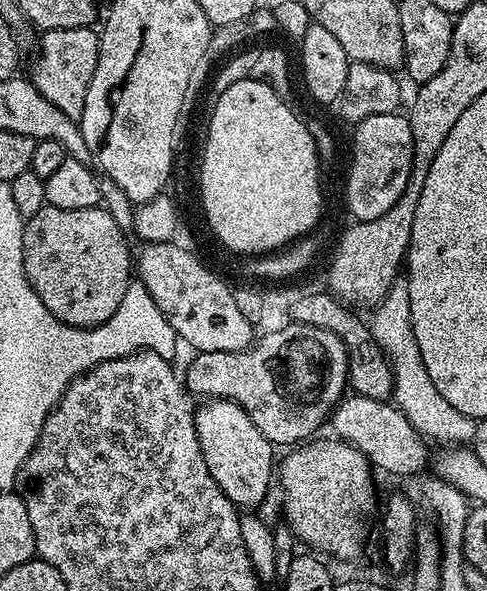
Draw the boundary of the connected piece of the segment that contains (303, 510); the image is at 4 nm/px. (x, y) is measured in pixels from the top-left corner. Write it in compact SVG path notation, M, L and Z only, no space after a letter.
M339 439L316 441L293 448L292 453L278 465L278 489L284 492L284 517L292 533L309 545L317 554L329 553L340 561L352 561L364 549L368 537L368 513L377 512L376 485L372 482L374 470L367 459L352 445Z

